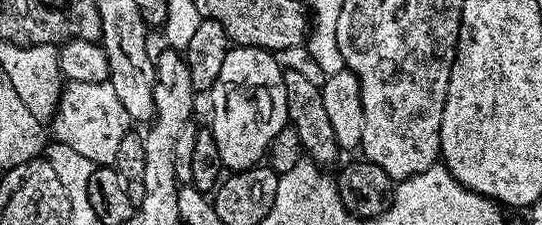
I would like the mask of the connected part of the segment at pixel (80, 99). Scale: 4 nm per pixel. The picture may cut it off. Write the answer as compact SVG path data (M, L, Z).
M69 82L62 87L61 101L51 119L52 126L54 141L71 146L96 166L112 166L115 154L119 154L119 142L123 142L131 130L131 121L109 83Z

